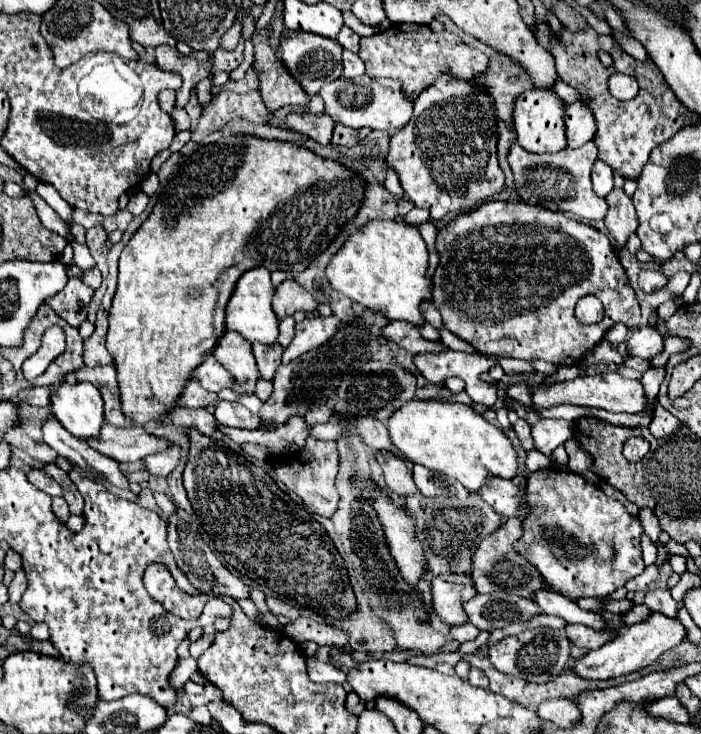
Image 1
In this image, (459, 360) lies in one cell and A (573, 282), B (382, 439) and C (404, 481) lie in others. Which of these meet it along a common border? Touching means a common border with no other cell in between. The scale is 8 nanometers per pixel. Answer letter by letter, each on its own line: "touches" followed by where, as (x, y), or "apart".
A: touches (485, 353)
B: apart
C: apart

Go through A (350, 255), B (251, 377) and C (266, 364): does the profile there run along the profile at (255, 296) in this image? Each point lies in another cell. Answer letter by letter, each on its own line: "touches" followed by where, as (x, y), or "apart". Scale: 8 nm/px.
A: apart
B: touches (240, 335)
C: touches (264, 344)

